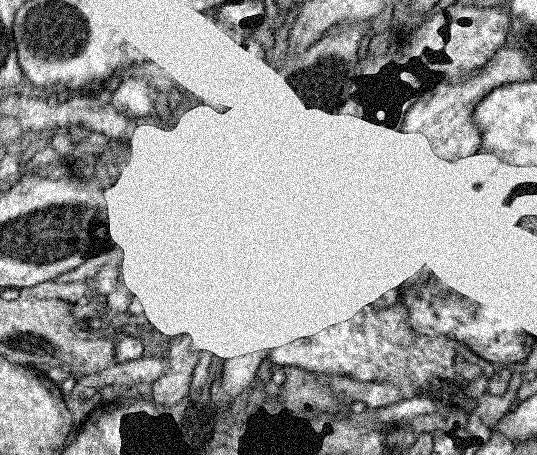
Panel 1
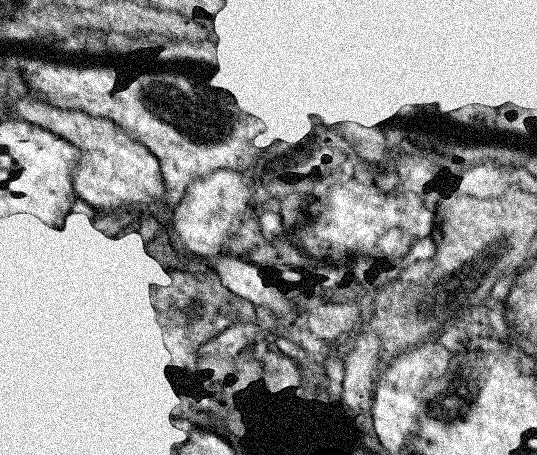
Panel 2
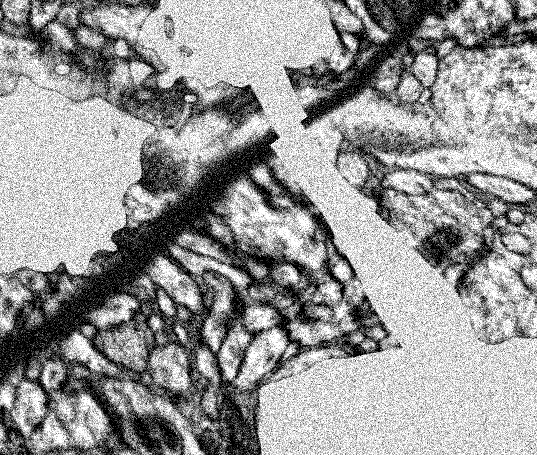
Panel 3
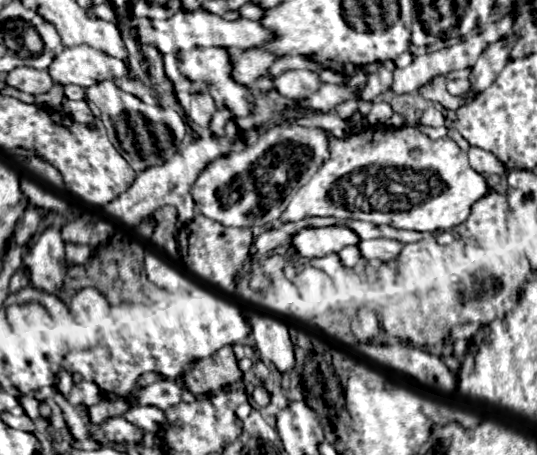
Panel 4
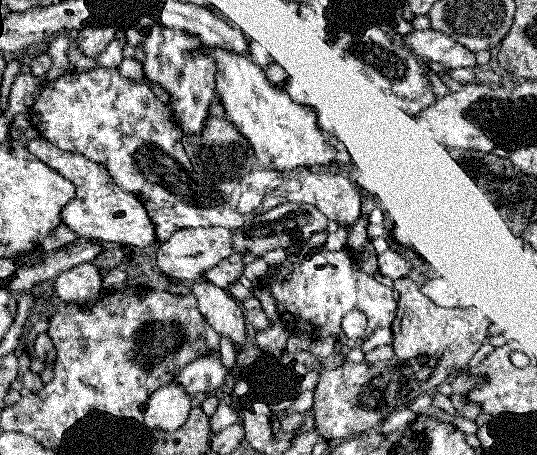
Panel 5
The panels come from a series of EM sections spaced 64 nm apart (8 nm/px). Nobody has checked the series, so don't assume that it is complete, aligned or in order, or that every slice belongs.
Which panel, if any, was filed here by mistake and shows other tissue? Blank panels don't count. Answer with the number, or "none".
none

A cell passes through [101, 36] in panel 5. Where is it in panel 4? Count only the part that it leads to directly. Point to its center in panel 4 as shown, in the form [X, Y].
[36, 81]

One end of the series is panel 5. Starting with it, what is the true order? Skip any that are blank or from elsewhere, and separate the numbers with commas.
5, 2, 3, 1, 4

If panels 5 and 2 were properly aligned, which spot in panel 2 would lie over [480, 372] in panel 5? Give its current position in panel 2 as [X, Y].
[527, 278]

